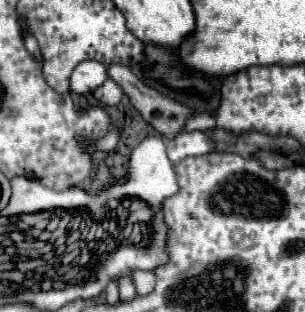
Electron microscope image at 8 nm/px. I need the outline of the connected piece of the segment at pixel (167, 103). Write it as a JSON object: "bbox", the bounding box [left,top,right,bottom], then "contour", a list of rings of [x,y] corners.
{"bbox":[108,65,192,139],"contour":[[[108,65],[108,77],[116,81],[120,89],[130,97],[130,103],[140,111],[144,121],[168,139],[180,133],[186,119],[192,115],[192,111],[182,103],[168,99],[156,89],[144,85],[126,65]]]}

